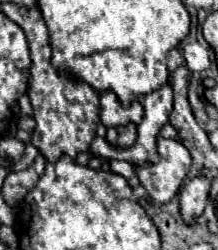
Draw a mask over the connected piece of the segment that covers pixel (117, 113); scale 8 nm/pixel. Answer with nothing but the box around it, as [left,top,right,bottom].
[99,90,143,126]

